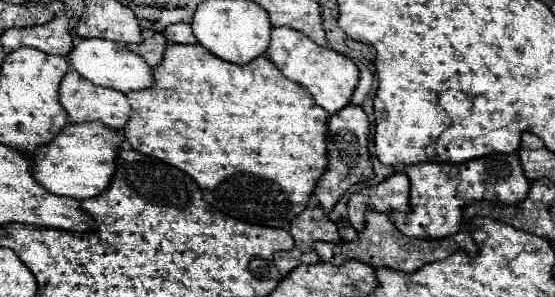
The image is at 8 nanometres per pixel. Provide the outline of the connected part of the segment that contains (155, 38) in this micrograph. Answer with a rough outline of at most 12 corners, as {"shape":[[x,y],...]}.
{"shape":[[142,30],[140,44],[128,44],[150,66],[162,62],[166,38]]}

